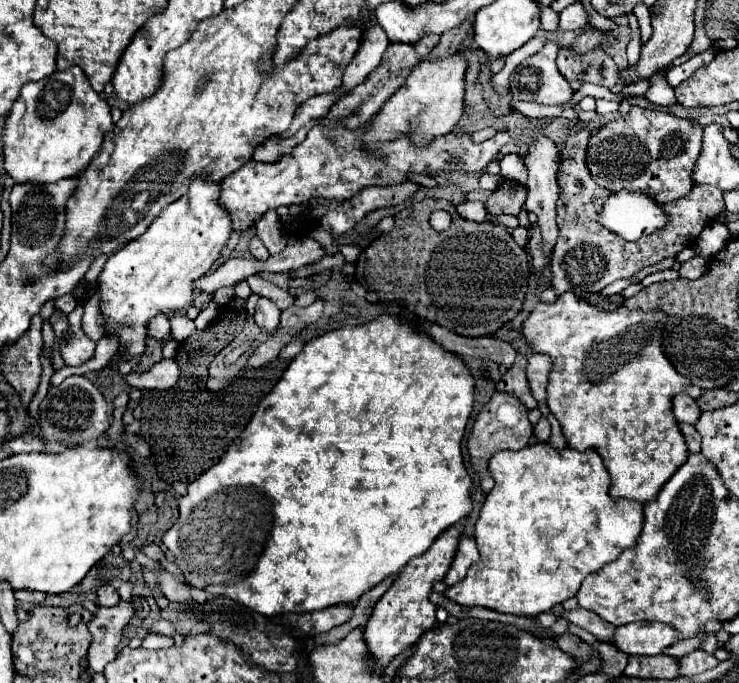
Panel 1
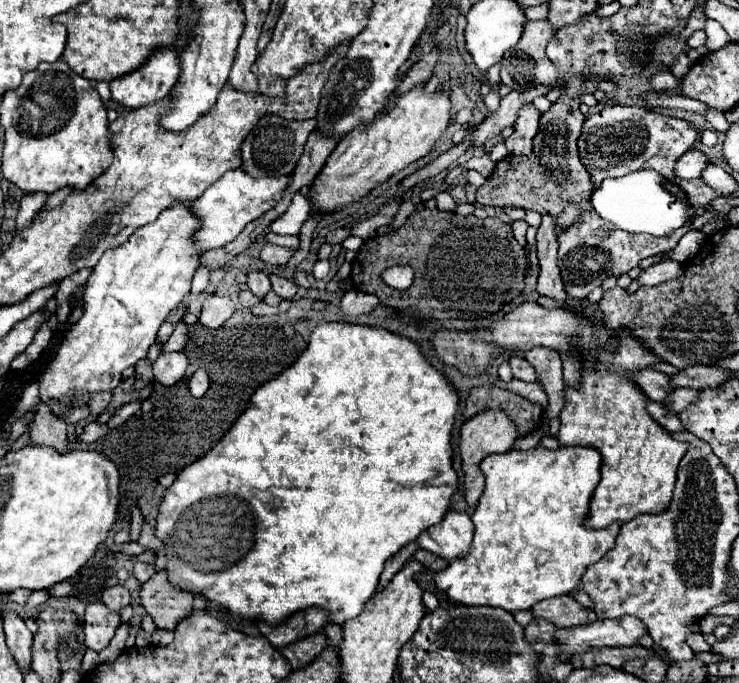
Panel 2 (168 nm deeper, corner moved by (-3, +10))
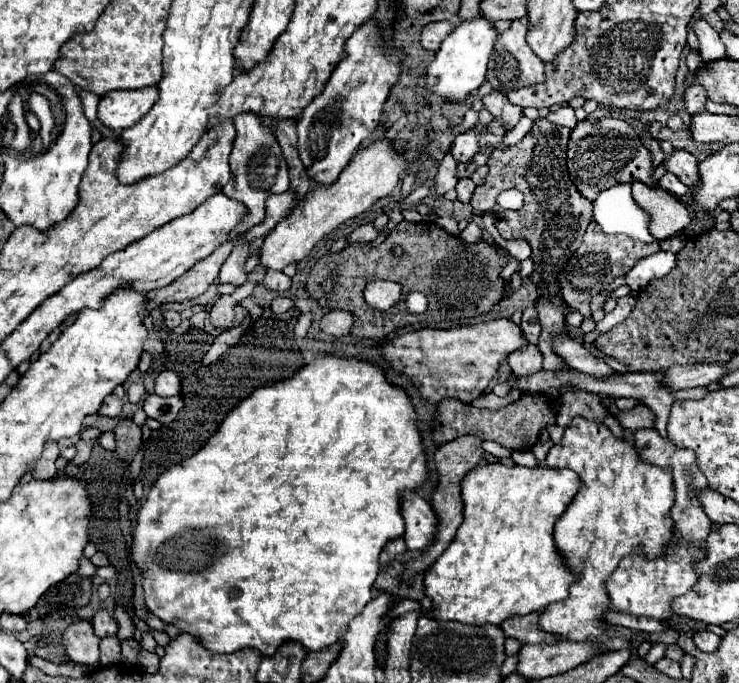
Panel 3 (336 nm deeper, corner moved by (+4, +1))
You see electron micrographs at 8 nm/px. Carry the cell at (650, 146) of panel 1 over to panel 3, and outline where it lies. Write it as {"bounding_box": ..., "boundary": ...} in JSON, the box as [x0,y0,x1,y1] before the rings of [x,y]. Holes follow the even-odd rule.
{"bounding_box":[567,118,653,200],"boundary":[[[599,118],[599,120],[583,120],[571,130],[569,146],[567,146],[567,172],[573,178],[577,190],[587,200],[595,200],[603,190],[625,184],[625,182],[643,182],[653,186],[653,168],[651,168],[651,152],[641,144],[635,130],[617,118]]]}

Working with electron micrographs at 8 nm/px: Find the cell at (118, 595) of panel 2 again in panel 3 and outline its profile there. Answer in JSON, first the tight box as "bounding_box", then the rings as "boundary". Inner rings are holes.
{"bounding_box":[91,610,117,638],"boundary":[[[97,610],[93,620],[91,620],[91,624],[93,624],[93,630],[95,630],[95,634],[99,638],[113,636],[117,632],[117,622],[115,622],[115,618],[107,610]]]}

